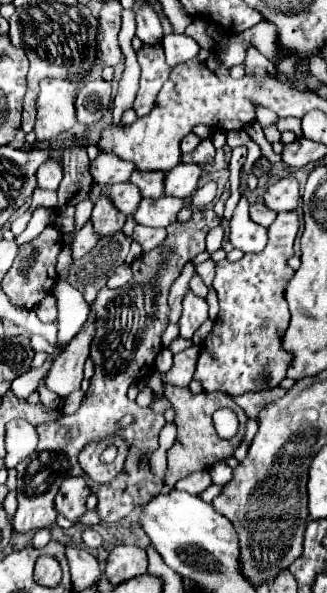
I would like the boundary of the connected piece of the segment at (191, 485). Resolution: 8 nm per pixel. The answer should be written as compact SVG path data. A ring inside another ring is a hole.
M195 472L183 480L179 480L175 484L177 490L185 490L189 494L195 494L199 496L203 490L207 490L211 486L211 478L209 478L209 472Z

